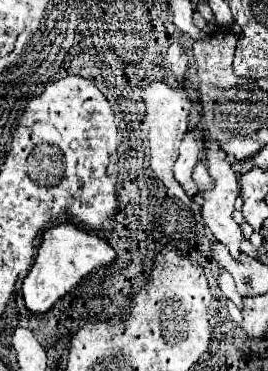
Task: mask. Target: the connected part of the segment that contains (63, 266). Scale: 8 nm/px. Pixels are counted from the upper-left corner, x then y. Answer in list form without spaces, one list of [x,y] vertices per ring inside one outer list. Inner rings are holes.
[[[60,223],[48,229],[38,249],[36,261],[22,283],[22,295],[24,295],[26,307],[32,313],[50,311],[52,305],[62,297],[66,297],[70,291],[74,291],[82,279],[86,279],[90,273],[98,271],[100,267],[114,263],[114,259],[116,259],[116,253],[104,239],[100,239],[98,235],[86,233],[72,223]]]

